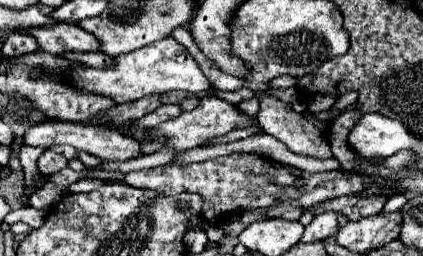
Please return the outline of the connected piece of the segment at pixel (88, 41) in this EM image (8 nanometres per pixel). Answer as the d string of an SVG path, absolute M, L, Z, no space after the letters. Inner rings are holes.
M56 23L56 25L46 25L46 27L36 27L28 29L24 33L30 33L36 37L38 45L42 51L62 55L62 53L98 53L100 51L100 41L80 29L74 23Z

